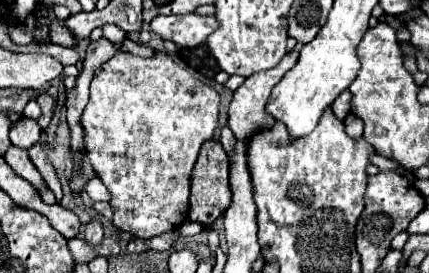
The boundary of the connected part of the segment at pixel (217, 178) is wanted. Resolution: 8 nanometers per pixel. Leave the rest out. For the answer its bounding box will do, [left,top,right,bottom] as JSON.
[188,141,230,225]

